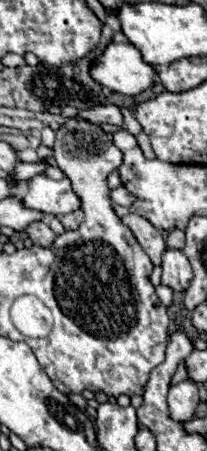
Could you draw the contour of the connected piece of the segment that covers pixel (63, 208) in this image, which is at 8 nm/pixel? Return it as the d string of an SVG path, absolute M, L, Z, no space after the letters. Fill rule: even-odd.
M40 173L28 181L28 195L22 199L22 205L28 209L36 209L40 213L64 215L80 207L80 199L72 191L70 179L64 177L60 181L50 179L46 173Z

